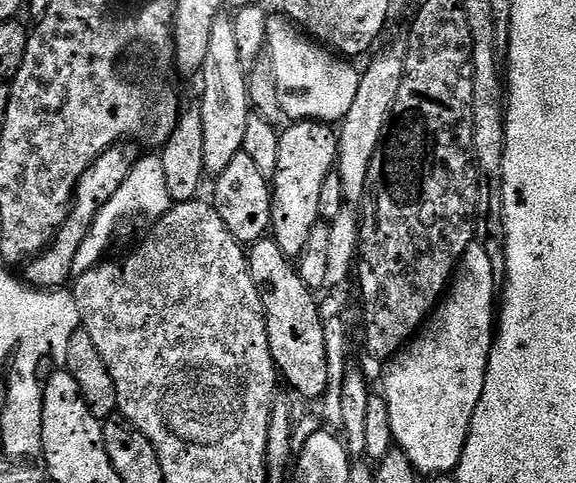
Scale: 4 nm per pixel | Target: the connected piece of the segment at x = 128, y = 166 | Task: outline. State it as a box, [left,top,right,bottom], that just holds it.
[25,143,140,289]

